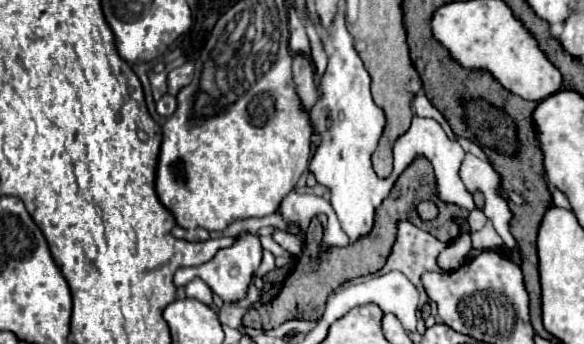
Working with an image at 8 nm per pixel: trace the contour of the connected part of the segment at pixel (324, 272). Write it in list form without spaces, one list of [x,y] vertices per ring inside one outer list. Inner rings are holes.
[[[419,156],[399,176],[399,180],[393,186],[393,194],[389,194],[389,198],[383,200],[383,204],[377,208],[377,212],[375,212],[375,224],[373,224],[373,230],[369,234],[361,236],[357,242],[351,242],[349,246],[327,248],[323,252],[323,262],[319,262],[319,264],[311,262],[311,258],[307,254],[297,260],[293,272],[285,280],[285,286],[281,288],[281,292],[277,294],[277,298],[267,308],[271,328],[277,328],[279,324],[283,324],[287,320],[293,320],[293,318],[305,318],[305,320],[317,320],[317,318],[321,318],[321,314],[325,310],[325,300],[327,300],[327,296],[337,286],[341,286],[343,282],[353,280],[357,276],[365,276],[365,274],[377,272],[385,264],[385,258],[389,254],[389,246],[393,246],[395,224],[401,218],[407,218],[415,226],[421,226],[425,232],[437,236],[441,242],[451,242],[453,238],[457,238],[459,224],[455,222],[455,208],[453,206],[439,204],[439,216],[435,220],[431,220],[431,222],[423,222],[415,214],[415,206],[421,200],[433,200],[433,198],[435,198],[433,166],[431,166],[429,160],[425,160],[423,156]]]

